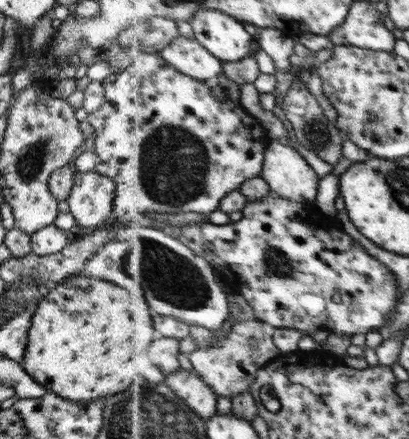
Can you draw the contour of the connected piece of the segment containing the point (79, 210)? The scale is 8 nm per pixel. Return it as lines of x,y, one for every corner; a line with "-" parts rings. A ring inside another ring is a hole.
97,171
77,172
67,199
70,213
82,227
103,227
111,223
115,183

